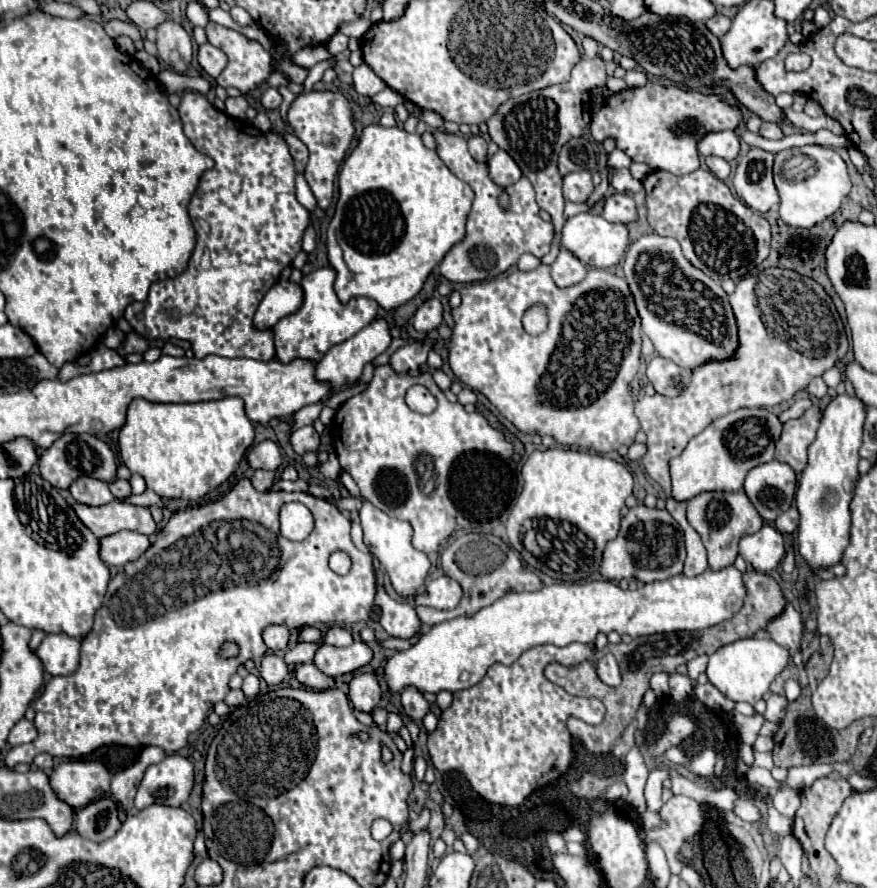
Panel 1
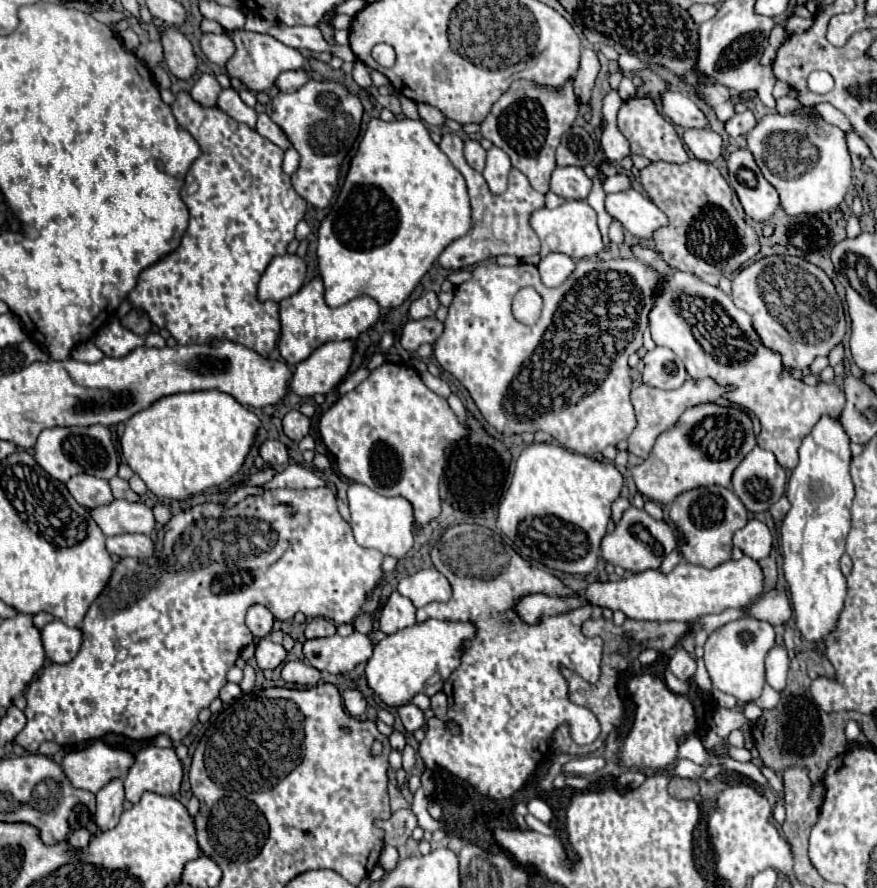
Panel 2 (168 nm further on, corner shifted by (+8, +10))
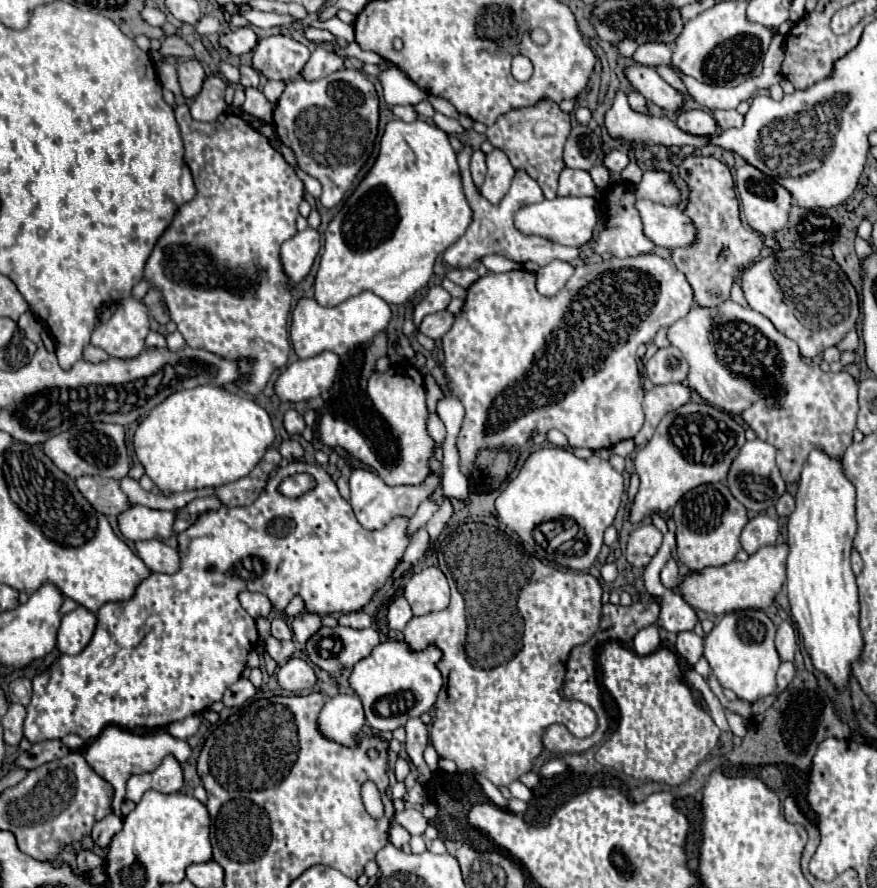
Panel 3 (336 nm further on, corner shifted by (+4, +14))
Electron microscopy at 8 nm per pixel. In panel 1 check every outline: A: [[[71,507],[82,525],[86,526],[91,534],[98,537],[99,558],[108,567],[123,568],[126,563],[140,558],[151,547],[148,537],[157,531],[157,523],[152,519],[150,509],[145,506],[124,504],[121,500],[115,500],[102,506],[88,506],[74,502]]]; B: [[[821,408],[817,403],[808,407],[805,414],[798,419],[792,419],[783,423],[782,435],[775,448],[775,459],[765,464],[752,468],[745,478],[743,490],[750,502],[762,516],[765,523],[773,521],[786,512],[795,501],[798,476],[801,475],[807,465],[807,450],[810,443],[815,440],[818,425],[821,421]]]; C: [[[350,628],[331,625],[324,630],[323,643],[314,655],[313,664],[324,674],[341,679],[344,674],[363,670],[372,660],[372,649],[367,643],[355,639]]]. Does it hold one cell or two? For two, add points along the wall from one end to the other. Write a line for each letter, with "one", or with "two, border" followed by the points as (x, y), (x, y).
A: two, border (147, 537), (133, 529), (119, 529), (113, 533), (103, 535), (99, 539)
B: two, border (775, 459), (786, 463), (797, 476)
C: two, border (355, 639), (344, 646), (325, 643)

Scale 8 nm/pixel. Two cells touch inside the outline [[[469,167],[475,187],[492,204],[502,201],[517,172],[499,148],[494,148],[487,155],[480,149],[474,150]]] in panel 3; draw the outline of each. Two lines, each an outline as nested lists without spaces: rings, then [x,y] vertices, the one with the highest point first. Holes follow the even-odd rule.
[[[494,148],[486,156],[487,171],[484,183],[479,188],[482,196],[492,204],[498,204],[508,193],[517,172],[503,150]]]
[[[474,150],[469,164],[472,179],[474,179],[475,187],[478,189],[484,183],[484,179],[487,171],[486,154],[482,150]]]

